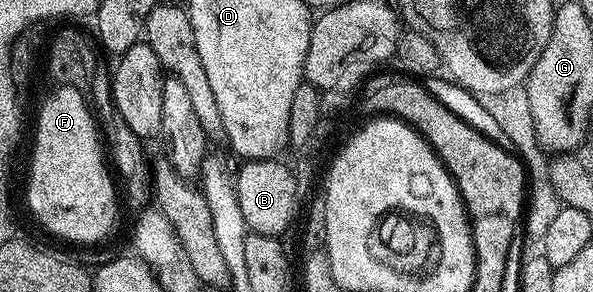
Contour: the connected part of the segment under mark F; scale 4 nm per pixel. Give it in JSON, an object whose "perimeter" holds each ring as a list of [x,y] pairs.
{"perimeter":[[[61,85],[55,89],[41,104],[36,118],[36,143],[32,146],[32,163],[28,166],[28,210],[56,238],[65,238],[68,242],[100,242],[116,222],[118,186],[106,161],[101,132],[85,91]]]}

